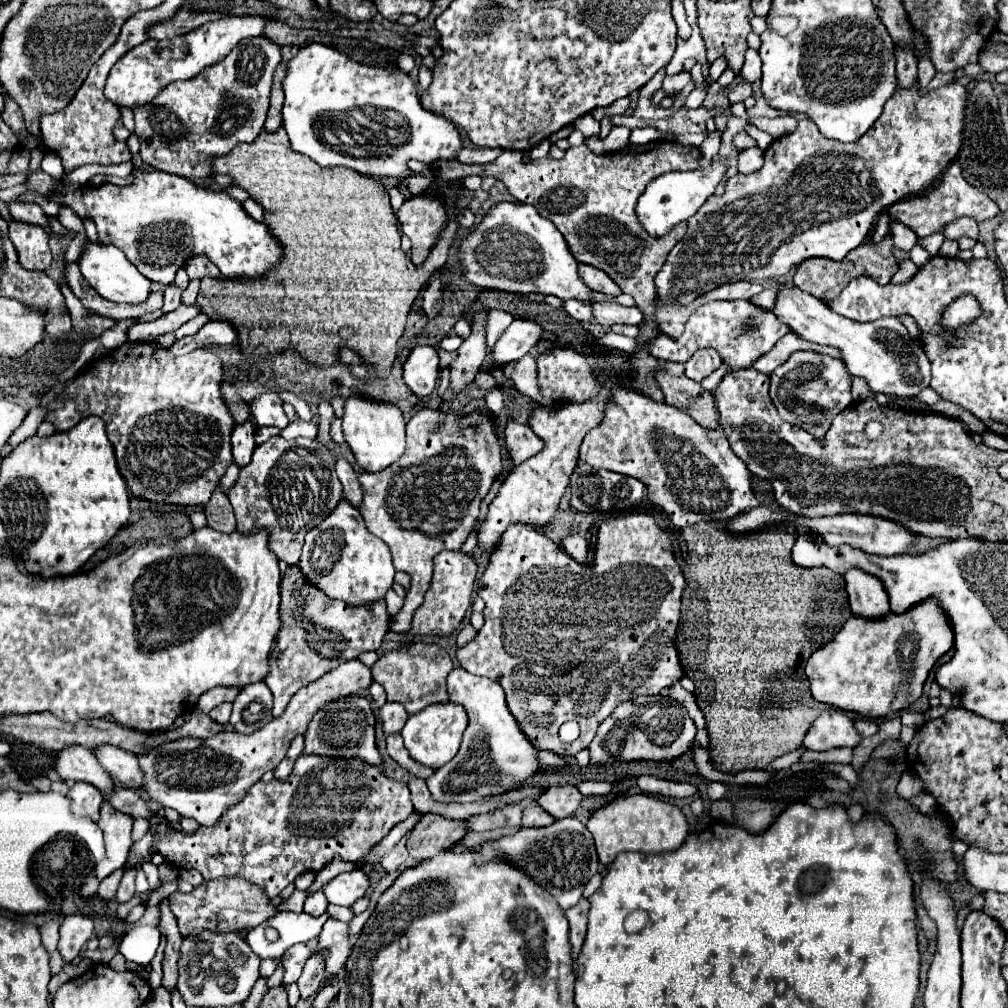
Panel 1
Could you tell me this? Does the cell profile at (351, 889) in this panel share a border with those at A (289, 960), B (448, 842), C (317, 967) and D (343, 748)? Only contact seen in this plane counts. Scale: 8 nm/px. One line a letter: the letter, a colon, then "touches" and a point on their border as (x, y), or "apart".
A: apart
B: apart
C: apart
D: apart

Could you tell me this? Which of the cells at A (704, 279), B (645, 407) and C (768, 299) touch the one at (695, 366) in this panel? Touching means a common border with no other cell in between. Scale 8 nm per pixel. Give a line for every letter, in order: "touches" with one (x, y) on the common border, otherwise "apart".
A: apart
B: apart
C: apart

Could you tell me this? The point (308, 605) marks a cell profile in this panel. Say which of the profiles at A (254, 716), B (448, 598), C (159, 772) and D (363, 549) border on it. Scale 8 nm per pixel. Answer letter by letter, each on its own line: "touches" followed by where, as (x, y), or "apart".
A: touches (272, 697)
B: apart
C: touches (311, 682)
D: touches (330, 597)

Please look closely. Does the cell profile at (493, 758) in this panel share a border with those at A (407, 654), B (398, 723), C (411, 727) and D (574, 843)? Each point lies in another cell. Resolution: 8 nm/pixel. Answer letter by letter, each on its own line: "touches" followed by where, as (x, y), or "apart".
A: touches (446, 684)
B: apart
C: touches (463, 732)
D: apart

